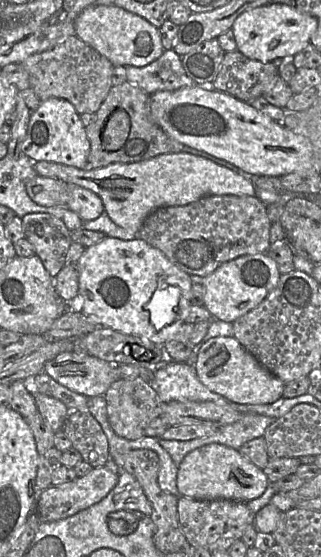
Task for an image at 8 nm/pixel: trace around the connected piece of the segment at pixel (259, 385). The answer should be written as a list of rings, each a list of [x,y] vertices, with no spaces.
[[[233,336],[213,337],[199,348],[195,369],[211,391],[239,404],[270,404],[282,397],[285,383],[267,370]]]

